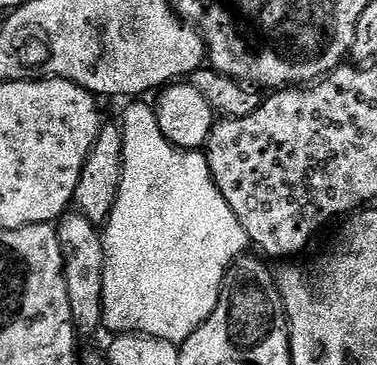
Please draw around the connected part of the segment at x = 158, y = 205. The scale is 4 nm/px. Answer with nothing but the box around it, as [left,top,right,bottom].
[102,102,250,342]

